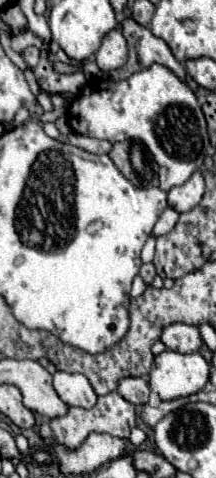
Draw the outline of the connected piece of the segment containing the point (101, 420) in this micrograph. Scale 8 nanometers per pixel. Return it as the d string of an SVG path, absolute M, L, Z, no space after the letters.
M109 392L105 396L99 396L97 398L97 404L95 408L75 408L71 406L69 412L65 416L57 416L57 418L51 418L51 430L53 430L53 436L59 444L65 444L67 448L77 448L91 432L107 432L111 436L119 436L119 438L129 438L129 432L131 428L135 426L135 406L127 400L123 400L117 392Z

